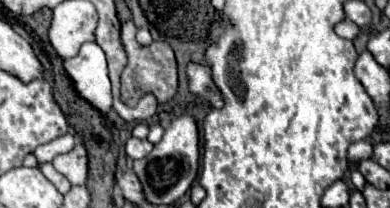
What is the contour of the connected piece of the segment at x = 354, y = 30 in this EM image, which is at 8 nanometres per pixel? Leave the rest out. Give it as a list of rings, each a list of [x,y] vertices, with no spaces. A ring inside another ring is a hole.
[[[342,20],[342,22],[336,26],[336,32],[338,32],[342,38],[352,40],[352,38],[356,38],[356,36],[360,34],[360,28],[358,28],[352,20]]]

